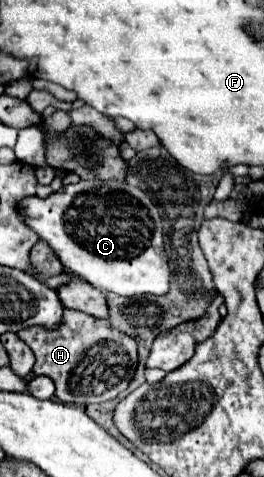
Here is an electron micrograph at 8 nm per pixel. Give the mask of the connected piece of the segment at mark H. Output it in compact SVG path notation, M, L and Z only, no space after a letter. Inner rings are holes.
M65 308L63 320L59 328L45 330L45 328L27 328L17 332L17 336L33 350L35 354L35 368L33 372L39 376L47 376L55 382L55 396L65 404L99 404L117 398L121 392L127 390L129 382L135 376L139 356L137 356L137 342L127 334L119 332L109 324L109 320L99 320L85 316L83 312L71 312ZM99 342L109 342L115 346L105 344L105 364L81 364L85 358L85 350ZM109 370L109 376L103 374Z

